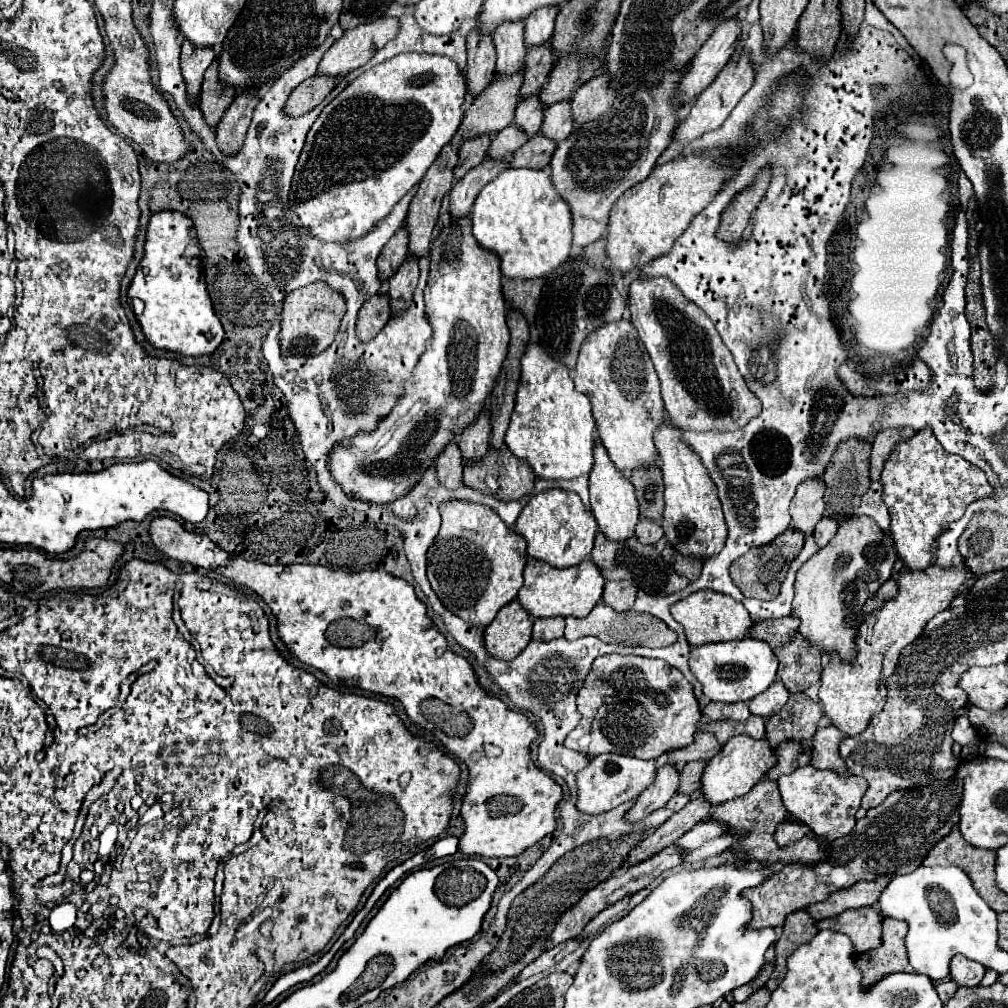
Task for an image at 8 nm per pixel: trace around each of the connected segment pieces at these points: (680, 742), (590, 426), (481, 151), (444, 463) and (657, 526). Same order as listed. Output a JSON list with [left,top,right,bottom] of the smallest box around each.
[[564,655,702,759],[506,343,594,479],[454,133,492,177],[436,439,462,489],[636,517,664,545]]

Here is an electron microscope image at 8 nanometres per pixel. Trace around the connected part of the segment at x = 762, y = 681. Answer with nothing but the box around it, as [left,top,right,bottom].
[690,637,778,703]

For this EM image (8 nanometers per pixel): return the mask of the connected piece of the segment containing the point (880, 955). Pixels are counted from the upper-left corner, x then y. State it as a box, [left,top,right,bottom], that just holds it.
[858,917,914,985]

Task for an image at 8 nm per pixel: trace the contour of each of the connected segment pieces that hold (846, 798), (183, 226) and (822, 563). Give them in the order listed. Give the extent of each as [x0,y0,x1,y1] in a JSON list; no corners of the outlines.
[[778,765,868,841],[128,211,224,357],[792,515,896,659]]

